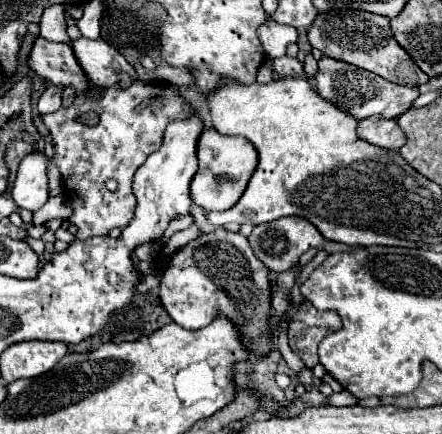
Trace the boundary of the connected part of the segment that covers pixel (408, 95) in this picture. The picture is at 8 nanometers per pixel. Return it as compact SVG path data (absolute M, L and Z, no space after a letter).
M321 57L319 59L319 71L315 75L315 91L327 99L329 103L333 103L335 107L339 107L345 113L351 113L355 119L365 119L365 117L385 117L385 119L393 119L401 113L405 113L413 99L419 97L419 91L413 87L405 87L405 85L395 85L385 81L383 77L363 71L355 65L337 61L337 59L329 59L329 57Z

